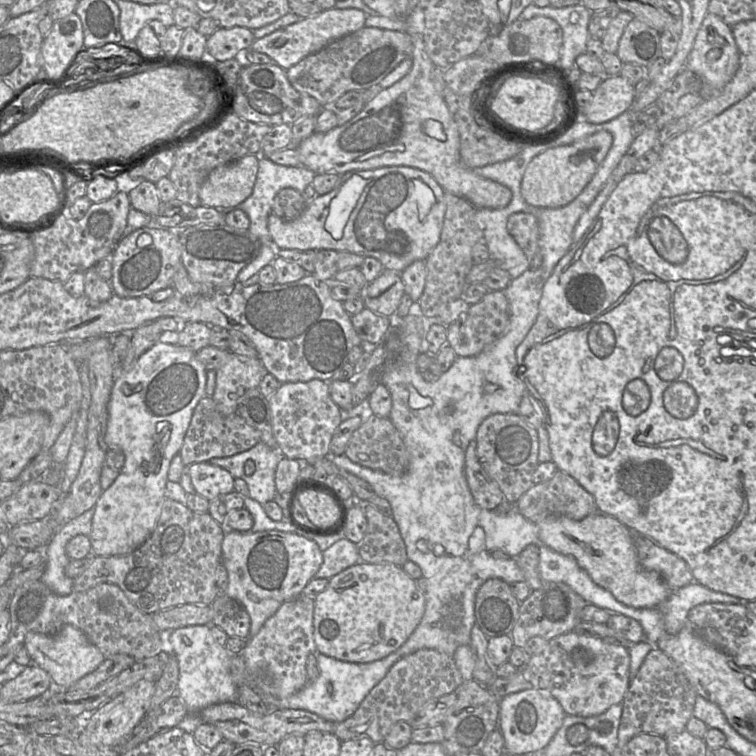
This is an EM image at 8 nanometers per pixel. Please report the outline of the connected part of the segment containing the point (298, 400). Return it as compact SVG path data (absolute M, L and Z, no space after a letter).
M287 382L269 397L272 430L278 450L283 457L312 464L330 455L330 443L335 430L344 418L344 413L330 396L329 382Z

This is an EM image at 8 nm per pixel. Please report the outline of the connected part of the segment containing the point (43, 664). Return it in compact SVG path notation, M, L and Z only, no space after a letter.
M64 625L57 633L45 635L28 632L25 636L26 648L32 664L45 670L55 690L66 690L76 681L93 672L104 660L104 655L89 638L73 625Z

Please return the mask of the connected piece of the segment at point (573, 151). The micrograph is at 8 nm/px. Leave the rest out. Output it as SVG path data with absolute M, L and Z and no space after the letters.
M602 130L574 143L550 148L538 154L530 161L523 175L523 199L527 204L540 208L559 208L569 204L590 182L609 152L612 142L612 135Z

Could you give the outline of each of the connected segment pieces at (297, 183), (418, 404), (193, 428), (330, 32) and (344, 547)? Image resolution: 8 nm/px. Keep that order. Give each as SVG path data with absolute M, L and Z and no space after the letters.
M260 156L258 173L256 176L253 192L236 208L243 210L248 215L250 219L249 231L259 239L261 243L261 250L258 256L239 272L237 276L238 282L245 282L254 274L258 274L258 272L264 266L271 264L276 258L276 248L268 230L268 216L272 213L272 206L276 194L285 188L295 189L302 194L306 187L311 185L315 175L316 174L314 172L307 169L306 167L283 166L271 162L265 156Z
M528 269L524 271L519 277L516 279L512 279L509 285L506 287L506 289L503 291L508 303L509 303L509 308L510 308L510 319L509 319L509 325L506 329L506 331L490 346L488 346L485 350L483 350L481 353L475 355L475 356L469 356L469 357L456 357L454 363L452 366L446 371L443 372L439 379L435 382L428 382L426 381L421 373L418 370L417 367L417 358L421 353L427 352L427 343L426 343L426 335L433 324L437 324L436 319L432 319L432 317L427 317L424 315L416 315L416 314L408 314L403 318L391 318L391 325L386 332L385 336L383 337L382 341L385 346L385 360L384 364L382 366L382 375L381 375L381 383L384 384L387 389L389 390L391 397L392 397L392 408L391 412L389 415L390 420L394 424L394 426L398 429L400 432L403 441L405 443L406 449L409 453L409 464L406 472L402 475L396 476L396 475L391 475L387 474L378 470L373 470L371 468L367 468L365 466L361 466L357 463L354 463L351 461L345 454L342 455L331 455L330 459L332 462L337 465L338 467L350 472L351 474L356 475L357 477L365 480L368 482L372 488L374 489L375 493L381 497L386 498L391 507L392 507L392 517L396 521L401 536L405 542L406 545L406 551L408 555L408 559L415 562L418 564L422 570L423 576L427 578L428 580L428 585L425 591L425 600L426 600L426 608L425 612L423 615L423 618L419 625L416 627L416 629L413 631L413 633L409 636L409 638L394 652L389 654L388 656L373 661L373 662L367 662L367 663L353 663L353 662L347 662L343 660L336 659L334 657L328 656L326 654L322 654L320 652L316 652L316 658L318 661L320 673L319 676L315 680L309 680L308 683L297 693L283 699L278 699L273 696L269 695L261 695L263 700L272 708L274 709L299 709L299 710L306 710L309 712L312 712L321 718L331 721L331 722L342 722L352 716L355 711L358 709L360 706L361 702L365 699L365 697L368 695L368 693L386 676L390 668L401 658L412 654L416 652L417 650L424 649L424 648L431 648L431 649L436 649L441 652L444 652L449 655L454 655L455 650L465 644L470 645L470 634L471 634L471 629L475 625L475 613L474 613L474 607L475 607L475 600L476 600L476 593L480 586L487 581L488 579L491 578L498 578L501 579L505 582L507 582L509 585L512 585L517 582L522 582L524 581L524 576L521 570L519 569L517 563L516 563L516 556L524 550L528 545L535 545L539 549L539 563L538 563L538 571L541 579L545 582L550 582L550 583L563 583L567 586L569 586L576 594L581 596L587 603L598 606L600 608L603 608L607 610L608 612L611 613L616 613L616 614L622 614L624 616L630 617L640 623L640 625L643 628L646 641L635 643L635 644L630 644L628 647L628 653L630 656L630 669L629 669L629 677L630 680L633 680L638 673L646 655L650 652L650 650L653 648L653 645L657 643L657 641L663 636L667 634L676 634L678 633L682 628L685 626L689 625L688 623L688 613L689 611L703 603L727 603L727 604L738 604L738 597L726 594L726 593L721 593L717 591L713 591L697 582L692 582L684 587L681 587L677 590L672 590L670 596L660 605L654 608L633 608L630 606L626 606L622 603L620 603L618 600L615 599L615 597L607 590L604 588L598 586L593 582L593 580L590 578L588 573L583 570L576 560L573 557L566 556L563 554L560 554L549 547L547 547L539 538L538 535L538 528L537 525L528 519L526 519L521 513L519 513L516 509L512 509L509 511L507 514L502 514L498 513L495 510L486 510L482 509L479 507L471 494L471 491L468 487L465 473L464 473L464 458L465 458L465 451L467 449L468 444L470 443L471 440L476 438L476 433L478 430L479 425L482 423L482 421L495 413L517 413L518 414L518 408L519 404L521 402L521 399L523 395L526 392L526 385L525 383L518 377L516 373L516 349L518 345L524 340L526 337L527 333L535 323L538 315L538 310L539 310L539 302L542 296L542 290L545 282L547 281L548 277L548 272L545 274L540 274L541 270L531 270Z
M212 396L203 397L196 405L190 425L180 449L180 456L185 466L197 462L208 462L212 458L230 457L247 451L261 441L259 430L250 426L237 413L222 415L216 409Z
M356 8L323 10L315 16L301 19L261 39L255 39L250 49L268 55L278 66L288 70L305 57L319 52L330 42L363 28L365 20L366 14Z
M345 536L323 551L323 563L314 578L330 579L344 569L358 563L357 545Z

